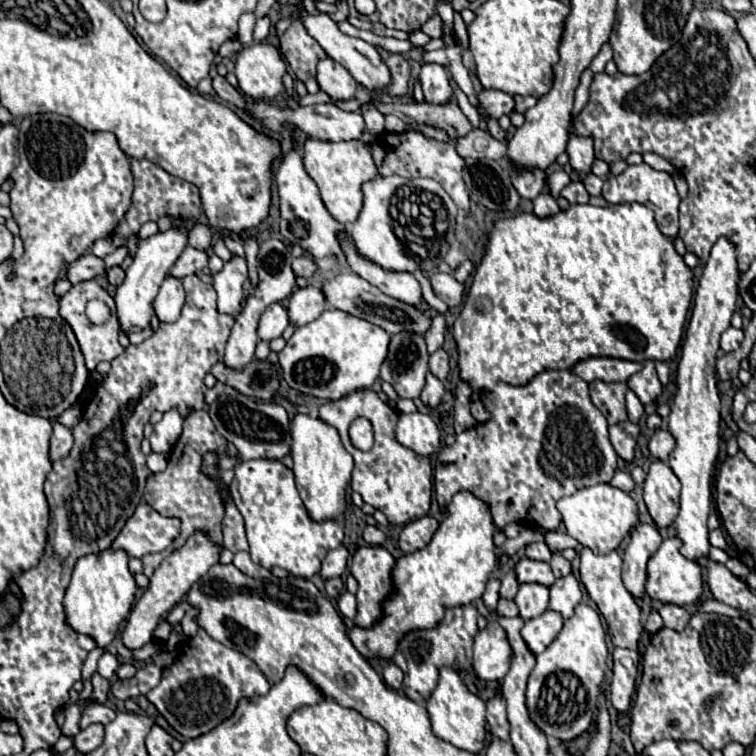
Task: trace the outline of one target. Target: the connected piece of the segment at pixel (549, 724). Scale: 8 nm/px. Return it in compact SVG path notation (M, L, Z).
M586 603L576 605L574 615L564 621L558 637L536 655L536 667L528 677L526 705L532 723L558 741L572 741L580 737L592 723L600 685L606 677L608 649L600 615Z

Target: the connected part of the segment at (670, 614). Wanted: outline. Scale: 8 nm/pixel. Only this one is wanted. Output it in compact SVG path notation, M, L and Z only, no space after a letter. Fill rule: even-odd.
M662 605L658 609L658 613L664 619L664 627L670 627L674 631L684 629L690 621L690 613L684 607L678 607L678 605Z

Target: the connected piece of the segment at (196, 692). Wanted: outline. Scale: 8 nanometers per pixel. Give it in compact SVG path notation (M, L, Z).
M198 629L198 635L184 643L184 653L180 653L176 665L162 671L162 681L152 689L150 701L178 733L194 739L228 719L242 697L266 695L268 689L270 683L252 659L224 647L204 629Z

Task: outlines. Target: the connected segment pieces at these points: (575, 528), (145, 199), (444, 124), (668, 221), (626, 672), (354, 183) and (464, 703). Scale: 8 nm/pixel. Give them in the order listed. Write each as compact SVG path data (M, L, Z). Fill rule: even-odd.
M604 483L594 485L594 487L584 487L584 489L576 491L574 495L560 499L558 511L562 513L568 535L572 535L584 547L592 549L596 555L604 555L604 553L618 549L622 539L638 523L636 501L628 493L624 493L612 485L604 485Z
M132 159L132 175L134 175L134 195L132 195L132 207L116 227L118 237L130 237L132 233L138 233L140 225L146 221L158 221L160 217L170 217L178 221L196 221L202 215L200 209L200 193L196 185L178 179L158 165L154 165L148 159Z
M378 103L376 105L384 115L394 113L408 125L432 125L436 129L444 129L450 141L458 141L460 137L472 131L470 121L460 111L456 103L446 105L428 105L428 103Z
M646 163L640 165L628 165L624 173L616 175L616 177L608 177L604 181L602 187L602 197L608 203L642 203L648 209L654 211L656 215L656 223L660 227L660 231L668 237L676 237L678 233L678 205L680 205L680 197L678 191L674 187L674 181L668 173L664 171L656 171Z
M616 647L612 657L614 657L614 669L612 669L612 681L610 681L610 701L620 713L624 713L624 711L628 711L630 701L632 701L632 693L636 689L634 665L638 663L636 661L638 655L630 649Z
M306 139L304 143L304 169L314 179L320 189L320 197L330 211L330 215L340 223L352 223L358 219L362 209L362 185L376 177L376 165L368 151L368 145L352 139L352 141L318 141Z
M440 669L438 687L426 701L426 709L436 737L468 753L480 753L486 749L486 705L478 695L468 693L468 687L464 685L464 681L460 681L460 675L454 669Z

